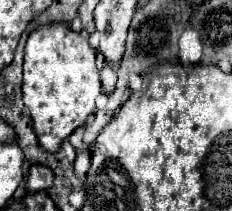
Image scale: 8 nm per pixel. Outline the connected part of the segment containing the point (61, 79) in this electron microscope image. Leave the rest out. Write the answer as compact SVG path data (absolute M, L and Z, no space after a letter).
M66 22L44 24L32 30L24 48L22 92L40 146L48 152L56 152L62 140L96 110L94 100L102 92L96 50L88 44L88 34L72 30Z

